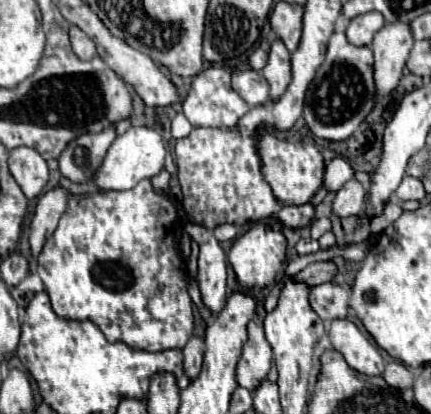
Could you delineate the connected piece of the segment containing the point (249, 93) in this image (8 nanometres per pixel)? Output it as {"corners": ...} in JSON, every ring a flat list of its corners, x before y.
{"corners":[[234,71,232,75,232,87,240,93,240,97,250,105,250,107,256,107,256,105,262,105,270,99,268,95,268,85,266,85,266,79,262,77,262,73,258,71]]}

